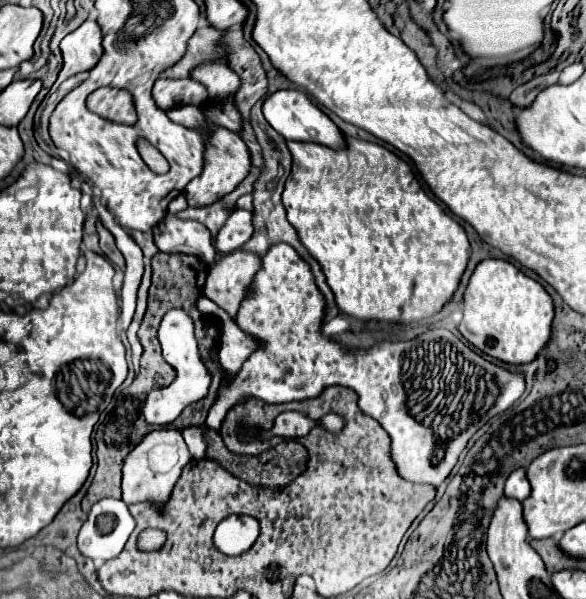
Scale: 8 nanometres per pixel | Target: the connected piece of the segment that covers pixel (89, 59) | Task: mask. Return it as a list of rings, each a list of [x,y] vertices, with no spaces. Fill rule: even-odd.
[[[88,18],[74,32],[70,32],[62,42],[60,50],[64,56],[64,68],[58,74],[54,86],[60,86],[66,78],[90,70],[102,58],[102,32],[96,20]]]

